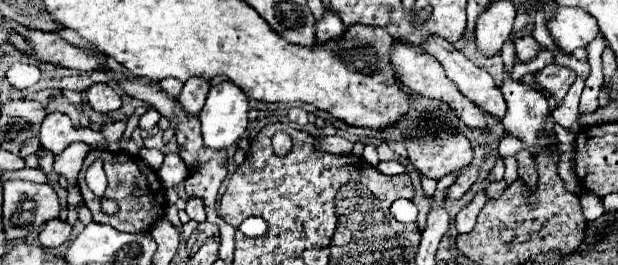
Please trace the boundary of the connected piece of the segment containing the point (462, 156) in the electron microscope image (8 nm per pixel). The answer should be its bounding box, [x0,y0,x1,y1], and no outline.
[404,110,474,178]

